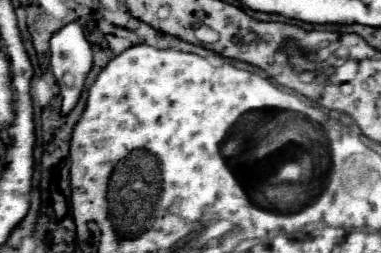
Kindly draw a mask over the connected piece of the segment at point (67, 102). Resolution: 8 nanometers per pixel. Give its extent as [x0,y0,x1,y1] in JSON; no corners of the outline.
[50,23,92,113]

